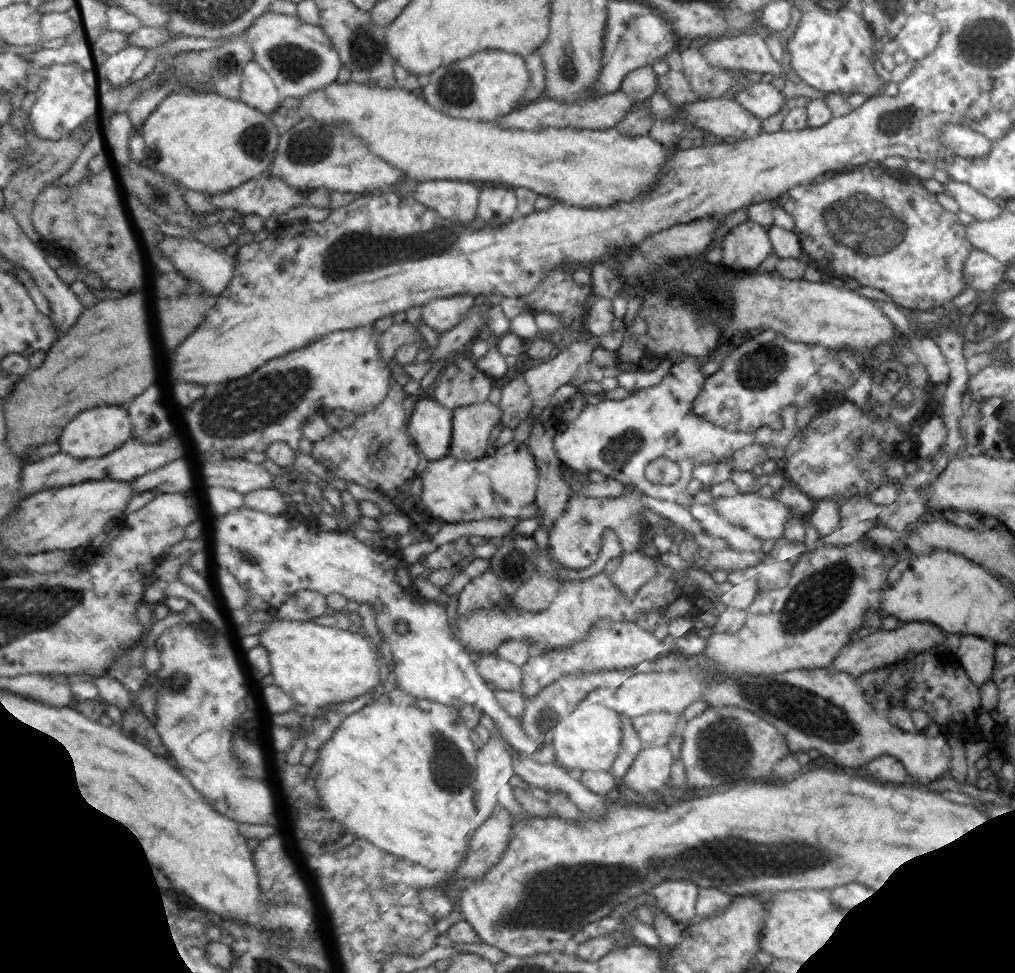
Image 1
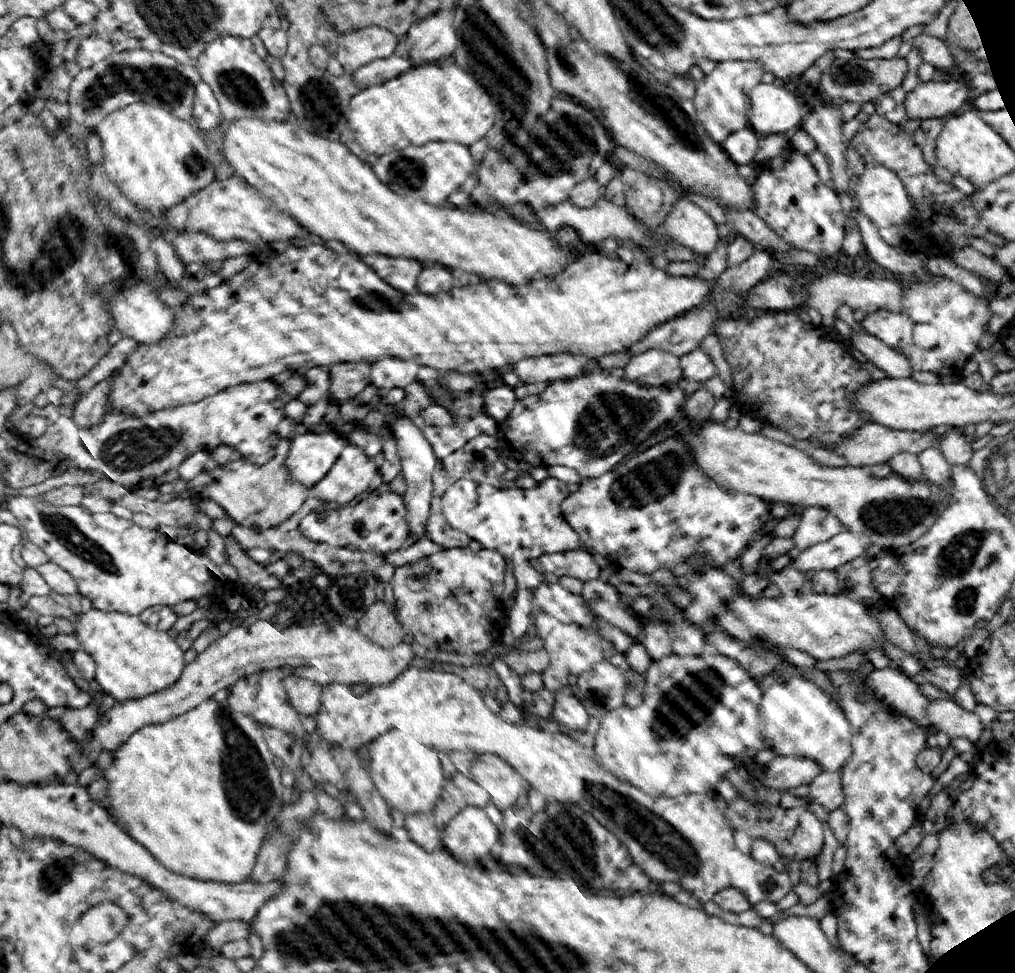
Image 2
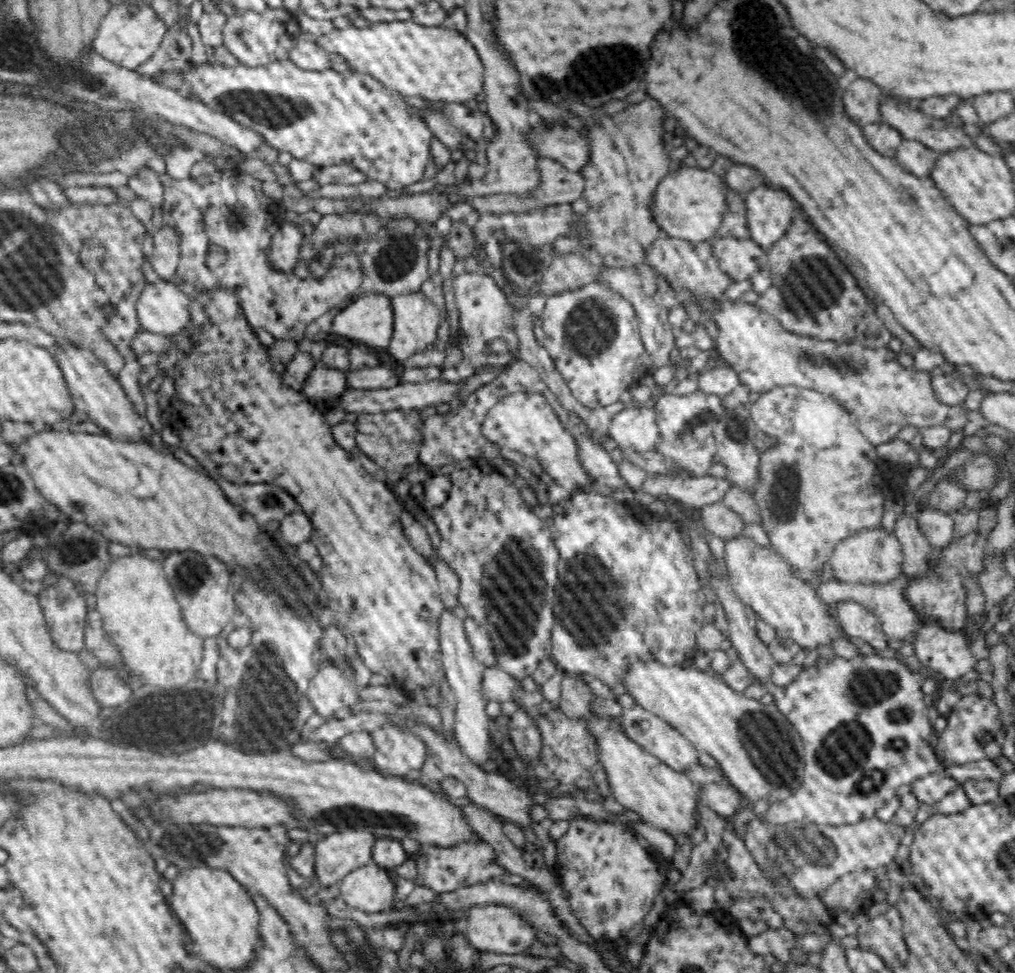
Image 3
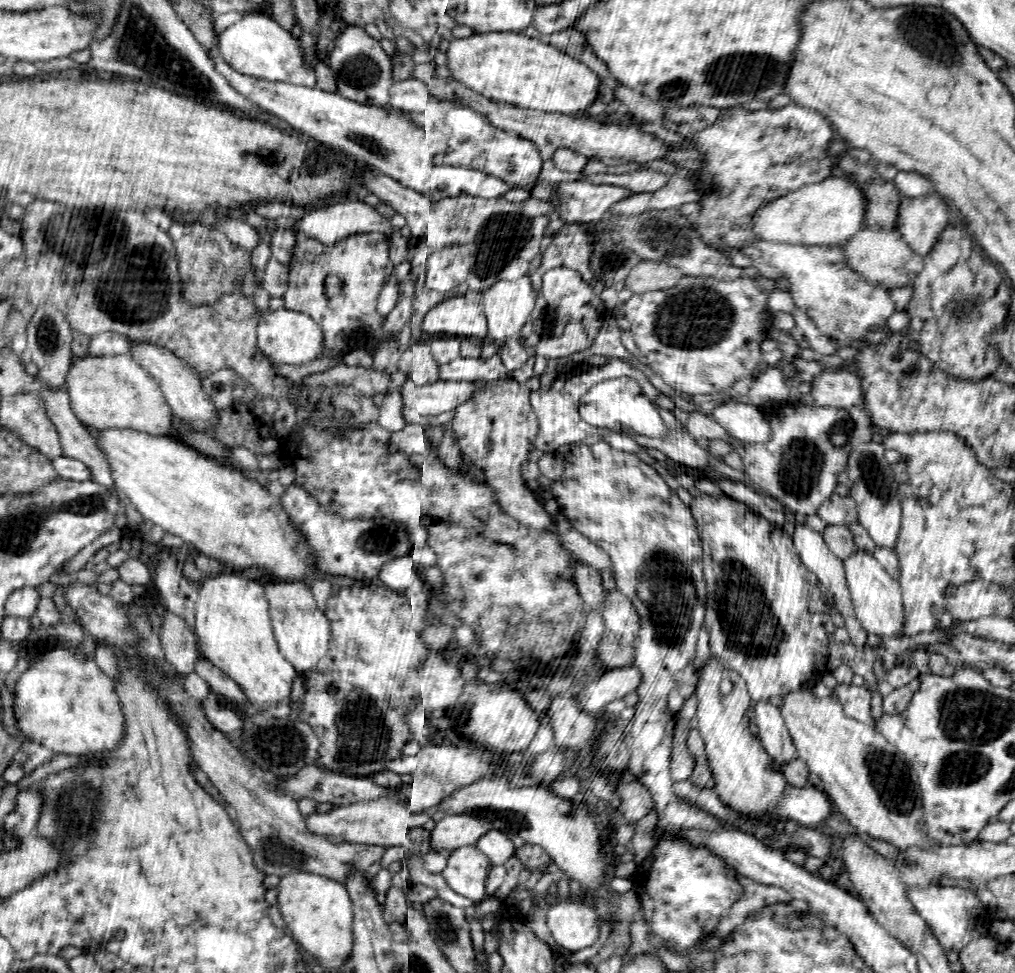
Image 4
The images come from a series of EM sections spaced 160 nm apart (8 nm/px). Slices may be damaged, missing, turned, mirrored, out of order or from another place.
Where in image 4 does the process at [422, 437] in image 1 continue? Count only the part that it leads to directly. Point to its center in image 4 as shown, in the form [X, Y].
[466, 314]

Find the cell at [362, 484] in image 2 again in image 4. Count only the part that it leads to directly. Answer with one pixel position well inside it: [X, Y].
[508, 304]

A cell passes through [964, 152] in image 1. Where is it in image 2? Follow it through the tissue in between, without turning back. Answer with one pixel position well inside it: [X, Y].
[861, 292]

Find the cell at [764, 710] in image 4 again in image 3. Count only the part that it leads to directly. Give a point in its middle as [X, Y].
[647, 728]

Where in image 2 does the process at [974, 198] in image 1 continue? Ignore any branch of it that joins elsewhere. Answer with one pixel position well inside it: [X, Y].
[896, 365]

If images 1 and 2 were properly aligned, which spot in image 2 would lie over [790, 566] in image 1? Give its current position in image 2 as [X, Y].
[646, 680]

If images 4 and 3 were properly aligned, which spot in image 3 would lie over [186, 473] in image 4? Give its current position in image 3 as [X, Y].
[84, 448]

